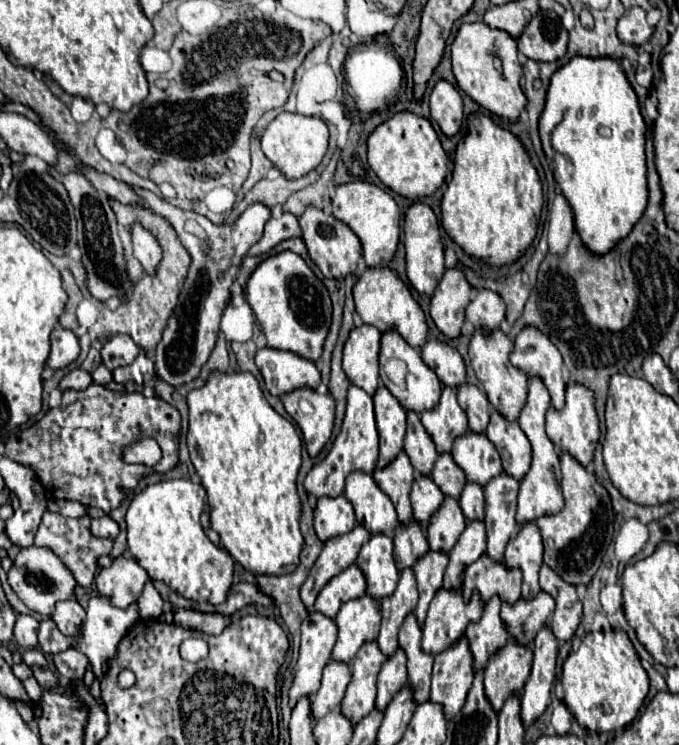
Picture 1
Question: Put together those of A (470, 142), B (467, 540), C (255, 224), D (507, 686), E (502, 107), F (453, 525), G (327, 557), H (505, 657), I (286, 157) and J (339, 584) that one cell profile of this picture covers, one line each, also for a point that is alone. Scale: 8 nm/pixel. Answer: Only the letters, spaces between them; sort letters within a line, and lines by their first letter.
A
B
C
D H
E
F
G
I
J

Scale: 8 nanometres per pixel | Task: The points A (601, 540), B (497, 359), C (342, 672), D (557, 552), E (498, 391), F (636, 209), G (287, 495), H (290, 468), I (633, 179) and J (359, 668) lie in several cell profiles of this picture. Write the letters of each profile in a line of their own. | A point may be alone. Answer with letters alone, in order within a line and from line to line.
A D
B E
C
F I
G H
J

